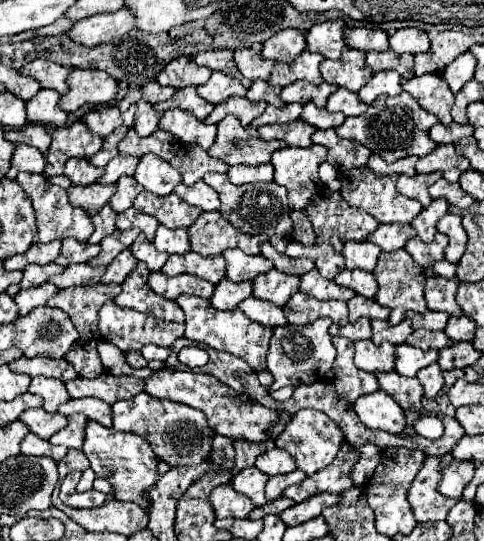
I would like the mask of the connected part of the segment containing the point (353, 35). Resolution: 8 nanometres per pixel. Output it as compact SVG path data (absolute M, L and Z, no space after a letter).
M368 27L346 29L346 45L358 51L386 51L388 35L380 29L368 29Z

